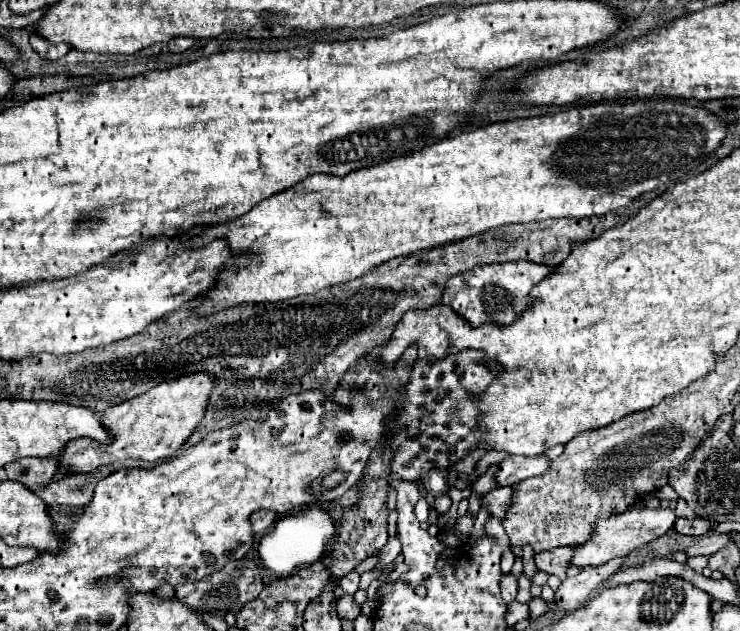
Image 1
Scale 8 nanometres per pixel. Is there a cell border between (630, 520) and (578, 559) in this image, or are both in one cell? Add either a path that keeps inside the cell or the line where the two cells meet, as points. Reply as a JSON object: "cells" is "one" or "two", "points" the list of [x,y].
{"cells":"one","points":[[608,534],[598,555]]}

